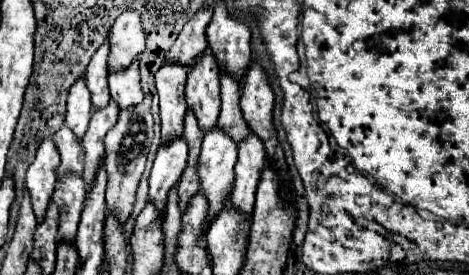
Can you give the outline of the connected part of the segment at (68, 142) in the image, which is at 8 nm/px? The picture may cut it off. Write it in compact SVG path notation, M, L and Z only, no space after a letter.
M62 127L56 135L54 135L54 141L56 141L56 149L60 153L60 167L56 169L56 177L60 179L60 175L66 175L66 173L76 173L80 175L84 165L84 151L82 151L82 145L76 143L74 139L74 133L68 129L68 127Z

